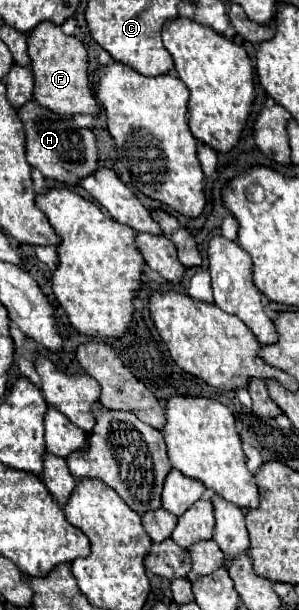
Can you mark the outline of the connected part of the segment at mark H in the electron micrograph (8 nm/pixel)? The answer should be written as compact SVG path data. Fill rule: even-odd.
M36 100L18 108L18 116L26 128L26 156L30 166L38 168L44 178L62 182L66 188L78 186L84 176L96 172L98 166L98 146L96 136L88 128L76 126L76 122L68 116L60 116L40 104Z

